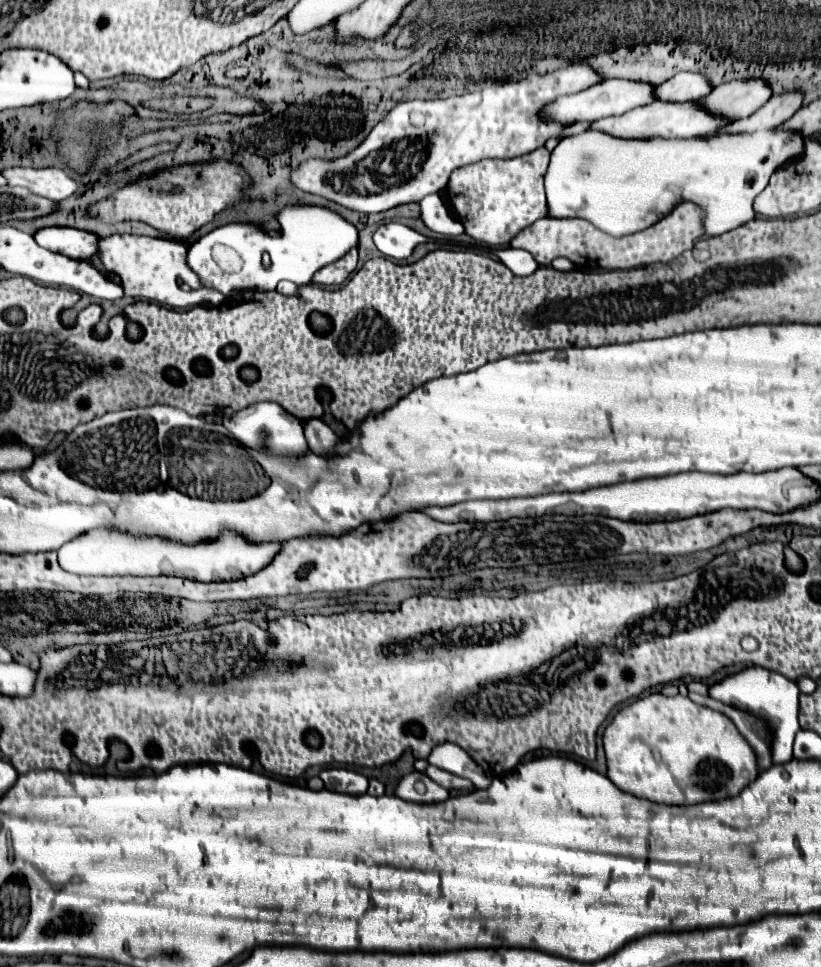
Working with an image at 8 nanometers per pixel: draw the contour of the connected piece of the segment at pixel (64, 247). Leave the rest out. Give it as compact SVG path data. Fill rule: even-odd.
M42 228L34 234L34 240L38 246L52 252L77 260L89 260L98 252L100 236L76 228Z

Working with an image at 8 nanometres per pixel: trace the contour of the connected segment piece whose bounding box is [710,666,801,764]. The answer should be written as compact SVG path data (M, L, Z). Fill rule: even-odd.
M756 666L746 668L734 676L728 676L710 688L710 696L714 700L720 700L722 704L728 704L738 710L746 710L768 722L775 722L774 744L772 744L772 762L774 764L786 764L792 760L792 742L800 730L798 721L800 693L798 686L792 680L780 676L778 672L768 672L768 670L756 668Z

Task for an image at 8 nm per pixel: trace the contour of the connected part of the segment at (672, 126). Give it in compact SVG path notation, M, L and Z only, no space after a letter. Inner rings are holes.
M654 100L646 106L626 112L622 116L610 116L610 118L596 120L592 124L592 128L600 128L602 132L612 132L614 136L636 138L636 136L700 136L700 134L716 132L728 124L732 124L732 120L728 116L714 114L704 104L700 104L696 100L684 100L684 102Z

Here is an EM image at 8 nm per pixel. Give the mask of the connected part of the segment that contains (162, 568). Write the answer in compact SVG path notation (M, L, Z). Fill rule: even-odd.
M94 528L92 532L84 532L74 540L66 542L60 548L58 560L60 566L72 574L80 576L184 576L200 582L210 580L236 580L240 576L256 574L266 568L280 552L282 542L248 542L244 536L236 534L230 528L222 528L220 536L214 540L184 544L174 542L162 536L136 536L118 528Z

